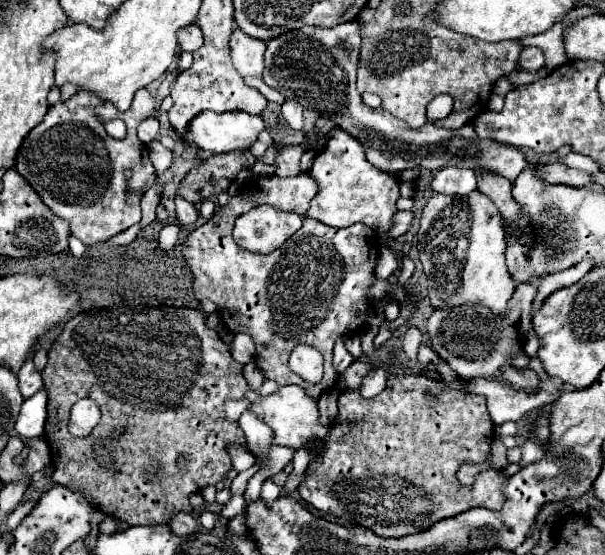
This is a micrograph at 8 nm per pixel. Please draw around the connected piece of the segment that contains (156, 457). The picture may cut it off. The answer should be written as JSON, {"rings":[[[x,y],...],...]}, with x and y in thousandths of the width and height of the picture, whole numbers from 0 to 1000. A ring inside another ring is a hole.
{"rings":[[[179,553],[179,557],[149,557],[149,560],[132,560],[126,571],[119,571],[102,604],[89,614],[83,636],[79,636],[79,658],[76,665],[69,668],[69,679],[73,679],[73,701],[79,705],[79,755],[76,755],[76,766],[73,766],[73,787],[83,802],[83,816],[86,816],[86,834],[89,834],[89,852],[86,852],[86,867],[93,874],[106,874],[119,885],[129,885],[136,888],[159,917],[172,921],[175,928],[188,932],[188,935],[198,935],[198,939],[208,939],[215,946],[264,946],[264,942],[278,942],[278,932],[291,921],[291,924],[317,924],[317,910],[311,906],[311,895],[331,881],[337,881],[340,874],[354,874],[357,867],[364,867],[370,859],[374,849],[380,849],[380,823],[374,816],[374,802],[380,798],[393,798],[393,802],[403,802],[403,780],[400,773],[390,766],[390,762],[380,762],[374,751],[370,751],[370,723],[374,719],[400,719],[410,705],[410,694],[400,679],[400,654],[390,654],[380,640],[380,625],[360,607],[357,596],[344,593],[340,589],[340,571],[334,560],[324,560],[324,557],[307,557],[307,553],[238,553],[235,564],[231,564],[231,553]],[[139,715],[149,715],[162,726],[165,741],[169,741],[169,755],[165,762],[159,766],[159,773],[152,777],[152,784],[145,784],[142,791],[129,791],[122,784],[112,780],[112,755],[116,755],[116,737],[119,730],[129,723],[129,719],[139,719]],[[192,766],[208,766],[208,780],[198,787],[198,791],[188,791],[185,798],[192,798],[185,805],[188,813],[188,827],[185,827],[185,841],[179,845],[169,845],[165,834],[159,831],[159,820],[149,820],[155,813],[155,805],[162,802],[162,791],[165,787],[175,787],[175,784],[185,784],[188,769]],[[298,820],[307,820],[307,838],[298,841],[294,838],[294,823]],[[258,834],[264,845],[258,852],[245,849],[245,841]]]}

